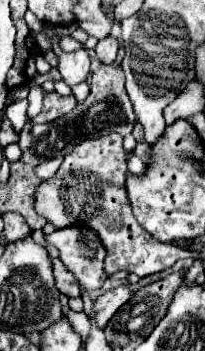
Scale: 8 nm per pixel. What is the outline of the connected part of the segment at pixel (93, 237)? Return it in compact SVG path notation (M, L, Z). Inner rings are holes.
M83 225L63 227L47 235L47 243L59 249L61 261L79 279L85 289L99 289L107 275L103 271L103 261L107 249L93 229Z

